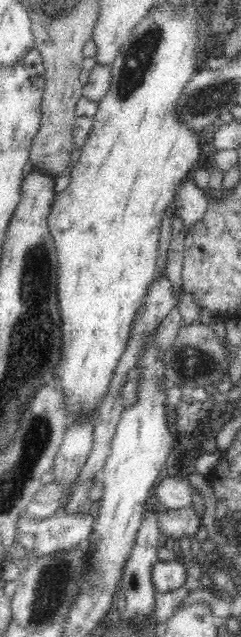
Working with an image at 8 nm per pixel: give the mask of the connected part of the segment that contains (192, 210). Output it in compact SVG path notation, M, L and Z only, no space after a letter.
M191 175L181 183L172 202L172 209L181 218L185 230L191 230L204 219L208 209L208 199L206 191L195 185Z

